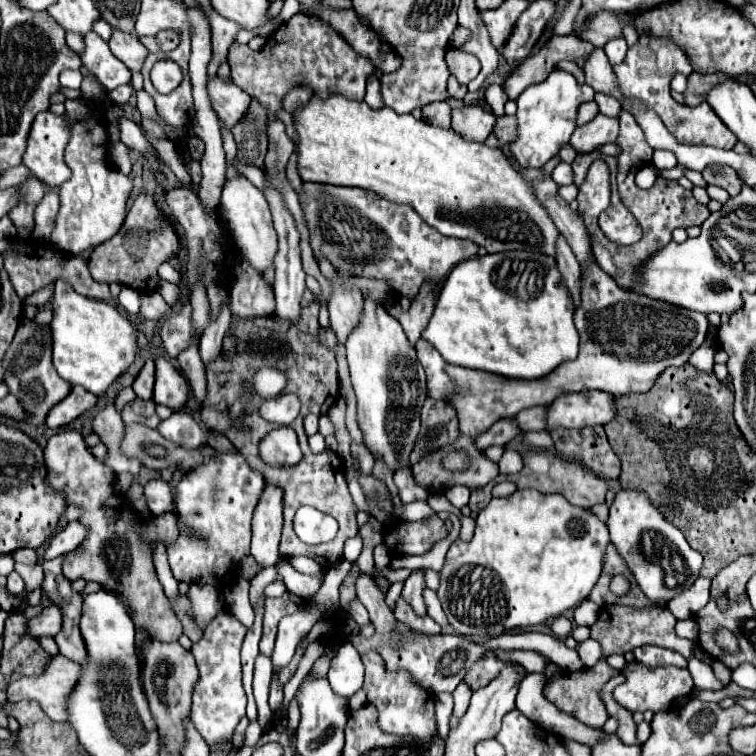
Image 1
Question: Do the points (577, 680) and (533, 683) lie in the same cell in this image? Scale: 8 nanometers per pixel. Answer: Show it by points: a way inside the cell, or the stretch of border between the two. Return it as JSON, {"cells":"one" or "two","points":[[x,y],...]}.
{"cells":"two","points":[[548,681],[543,689],[545,699],[551,701],[561,711],[575,717],[581,723],[592,728],[601,729]]}

